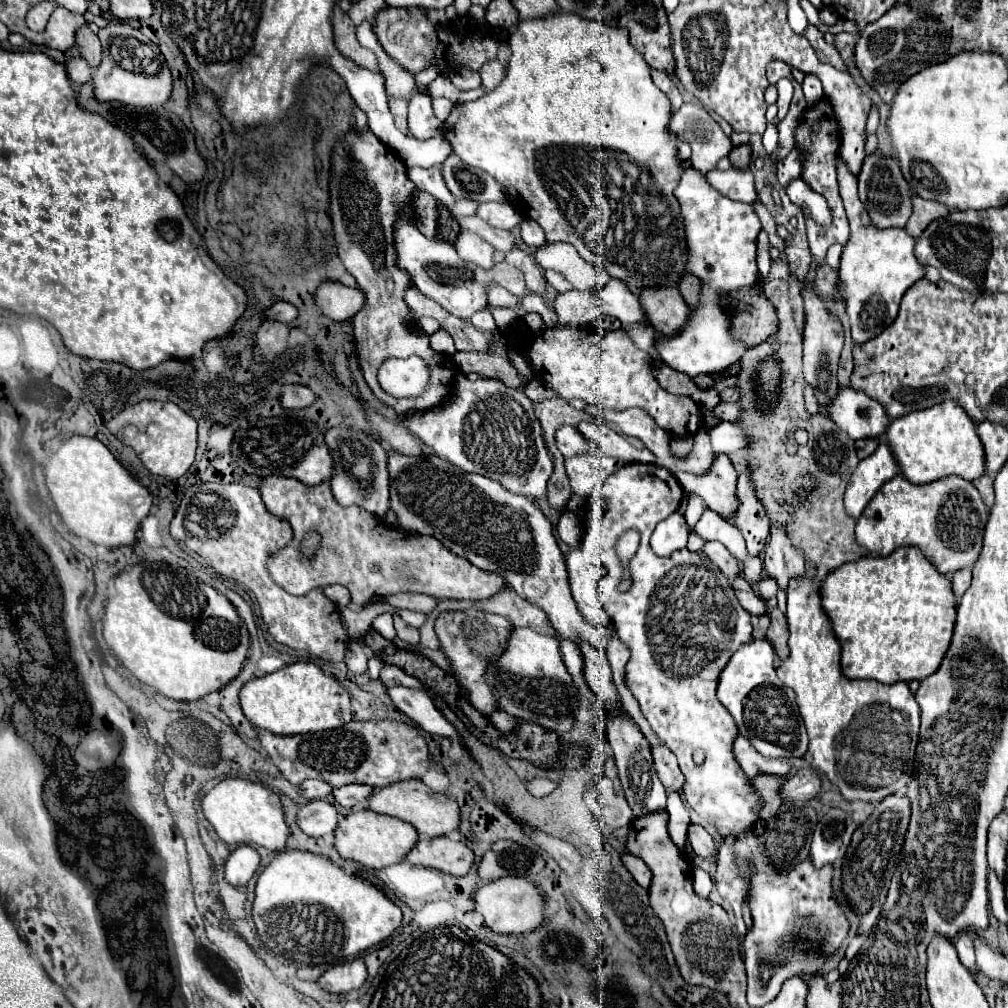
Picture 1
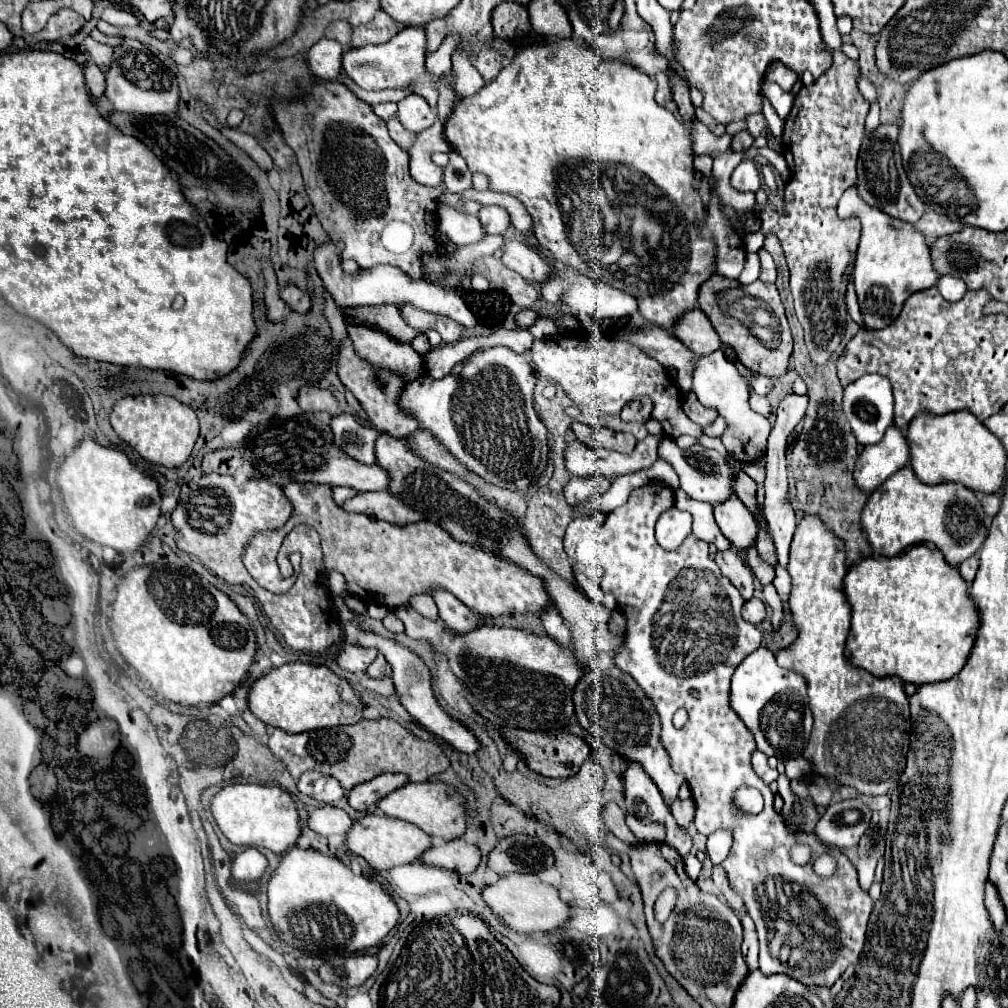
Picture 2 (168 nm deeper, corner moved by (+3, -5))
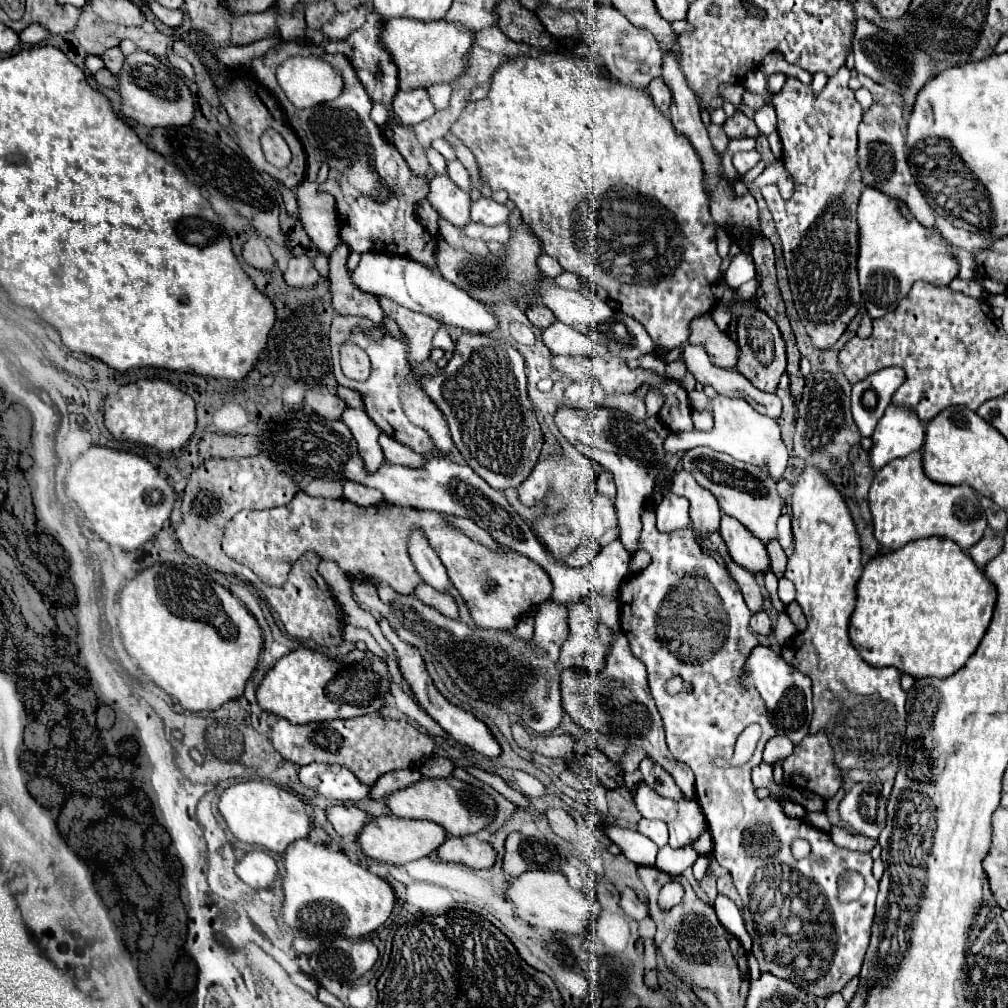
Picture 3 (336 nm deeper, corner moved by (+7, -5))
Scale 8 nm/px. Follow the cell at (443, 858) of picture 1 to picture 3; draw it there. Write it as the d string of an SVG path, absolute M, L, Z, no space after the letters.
M474 835L466 837L450 837L446 839L434 853L436 859L446 863L460 863L470 869L488 869L494 863L494 849L478 841Z

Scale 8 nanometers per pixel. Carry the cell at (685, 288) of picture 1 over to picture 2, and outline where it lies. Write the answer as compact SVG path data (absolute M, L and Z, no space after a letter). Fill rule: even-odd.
M714 273L706 283L702 283L700 297L698 297L700 309L708 315L708 319L712 319L712 325L716 333L720 335L722 343L730 345L736 351L738 361L750 371L760 373L764 377L784 375L788 371L788 361L792 355L792 335L788 329L788 321L784 317L784 307L776 291L776 285L766 285L762 281L746 285L744 293L748 293L756 305L752 309L746 305L728 307L728 303L722 299L722 287L740 287L740 283L736 279L728 279L728 277ZM772 309L776 309L776 313Z

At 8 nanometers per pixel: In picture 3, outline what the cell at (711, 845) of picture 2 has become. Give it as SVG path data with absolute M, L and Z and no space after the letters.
M710 851L710 853L706 853L706 855L700 855L696 860L696 863L694 863L694 877L696 877L698 881L706 875L706 871L708 871L712 859L714 859L714 853Z

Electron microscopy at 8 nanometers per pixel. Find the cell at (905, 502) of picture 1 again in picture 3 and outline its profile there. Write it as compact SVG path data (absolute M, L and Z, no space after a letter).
M920 453L894 459L878 471L870 487L868 505L874 519L874 537L886 549L902 549L906 543L926 537L948 537L968 551L984 537L988 527L978 493L968 485L942 485L928 479L922 471Z

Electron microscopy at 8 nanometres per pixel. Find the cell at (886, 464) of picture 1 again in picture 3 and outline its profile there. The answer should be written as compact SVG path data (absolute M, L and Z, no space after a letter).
M888 407L872 433L870 465L880 471L888 461L920 451L924 443L924 425L908 409Z

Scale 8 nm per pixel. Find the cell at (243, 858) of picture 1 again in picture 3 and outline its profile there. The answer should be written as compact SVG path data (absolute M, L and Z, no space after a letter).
M250 851L236 863L236 877L254 889L266 889L278 873L276 861L264 851Z

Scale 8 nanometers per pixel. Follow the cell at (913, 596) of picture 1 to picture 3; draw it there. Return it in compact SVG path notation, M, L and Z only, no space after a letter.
M928 537L928 539L918 539L916 543L908 543L902 549L890 551L890 553L882 553L878 557L874 557L868 565L864 565L864 571L856 583L856 609L850 617L850 643L852 647L856 647L858 655L872 667L896 667L900 673L912 675L916 679L920 677L950 677L952 673L956 673L968 659L970 655L976 651L976 647L980 645L990 619L992 619L992 611L994 611L994 601L996 601L996 589L990 581L986 581L986 577L982 575L982 571L972 563L968 551L960 551L956 547L956 543L950 543L950 539L944 537Z

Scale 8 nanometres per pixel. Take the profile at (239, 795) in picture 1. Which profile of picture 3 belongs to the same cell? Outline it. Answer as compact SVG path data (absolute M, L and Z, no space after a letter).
M240 781L230 785L220 797L218 811L238 841L266 847L274 853L284 853L292 841L306 837L310 831L310 821L304 813L304 801L264 781Z

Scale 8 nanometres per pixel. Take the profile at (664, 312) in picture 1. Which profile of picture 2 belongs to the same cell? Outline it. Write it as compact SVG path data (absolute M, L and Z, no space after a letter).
M694 309L688 311L674 327L674 335L688 347L692 349L698 357L700 355L710 355L712 351L718 351L722 347L722 341L718 333L714 331L712 323L704 315L704 311Z

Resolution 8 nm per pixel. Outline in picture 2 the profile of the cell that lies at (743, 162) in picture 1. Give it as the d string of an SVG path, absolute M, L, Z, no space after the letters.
M740 131L740 133L736 133L734 137L732 137L732 149L734 151L746 151L748 147L752 147L752 135L748 133L748 131Z

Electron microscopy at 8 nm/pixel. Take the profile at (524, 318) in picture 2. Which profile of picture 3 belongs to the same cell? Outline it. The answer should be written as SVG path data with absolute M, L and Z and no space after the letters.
M532 303L532 305L528 305L526 317L528 317L528 321L530 321L534 327L538 327L538 329L546 329L546 327L550 327L550 325L556 321L556 317L552 315L552 311L550 311L548 307L544 307L542 303Z

